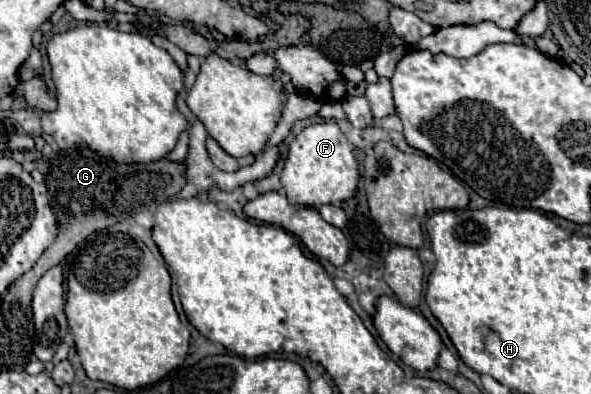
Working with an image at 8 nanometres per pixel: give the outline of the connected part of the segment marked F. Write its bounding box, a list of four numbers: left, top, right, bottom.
[280,121,358,207]

